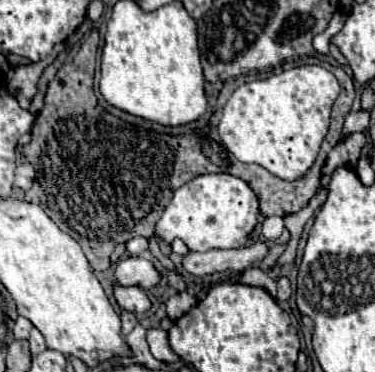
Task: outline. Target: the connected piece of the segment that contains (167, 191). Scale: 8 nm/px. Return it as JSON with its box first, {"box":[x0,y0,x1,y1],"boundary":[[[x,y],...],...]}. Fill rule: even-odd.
{"box":[24,30,354,270],"boundary":[[[98,30],[82,44],[72,64],[64,64],[56,72],[54,80],[48,84],[44,108],[32,126],[32,142],[24,146],[26,160],[36,168],[36,180],[26,192],[26,200],[40,204],[60,230],[70,230],[94,270],[106,270],[110,266],[110,254],[116,244],[136,236],[150,238],[154,234],[154,224],[174,194],[174,184],[184,184],[194,176],[226,172],[246,180],[258,196],[262,216],[294,214],[322,188],[320,168],[324,166],[328,152],[336,146],[344,118],[354,102],[354,82],[342,68],[318,60],[320,66],[328,68],[338,78],[342,92],[332,106],[330,132],[322,142],[314,166],[304,178],[296,180],[294,186],[294,182],[282,180],[258,164],[236,160],[222,146],[218,134],[216,140],[210,134],[204,138],[158,134],[106,112],[98,104],[92,88],[96,46]],[[206,148],[212,152],[206,154]]]}

